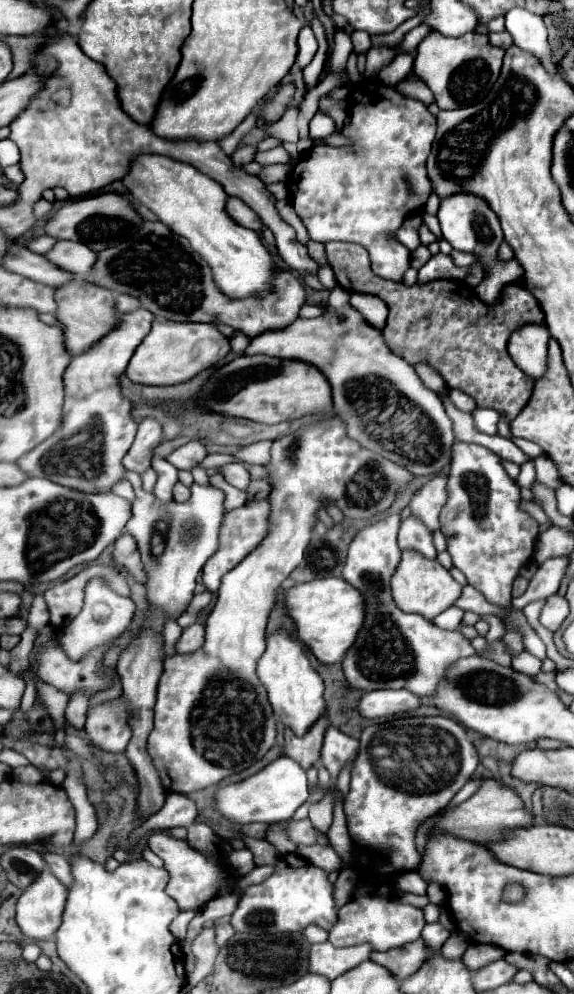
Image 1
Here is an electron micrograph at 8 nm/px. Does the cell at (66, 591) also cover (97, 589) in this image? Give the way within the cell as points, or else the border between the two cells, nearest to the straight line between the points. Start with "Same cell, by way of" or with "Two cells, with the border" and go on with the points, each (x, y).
Two cells, with the border (59, 630), (69, 625), (70, 621), (82, 610), (85, 588), (92, 579), (103, 579), (109, 585)

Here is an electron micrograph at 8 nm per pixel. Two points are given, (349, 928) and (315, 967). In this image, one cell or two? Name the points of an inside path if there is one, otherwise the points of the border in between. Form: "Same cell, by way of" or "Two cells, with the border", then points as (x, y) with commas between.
Two cells, with the border (328, 940), (330, 943), (332, 943), (332, 945), (335, 945), (339, 948), (368, 944), (370, 945), (370, 947), (372, 947), (373, 950)

